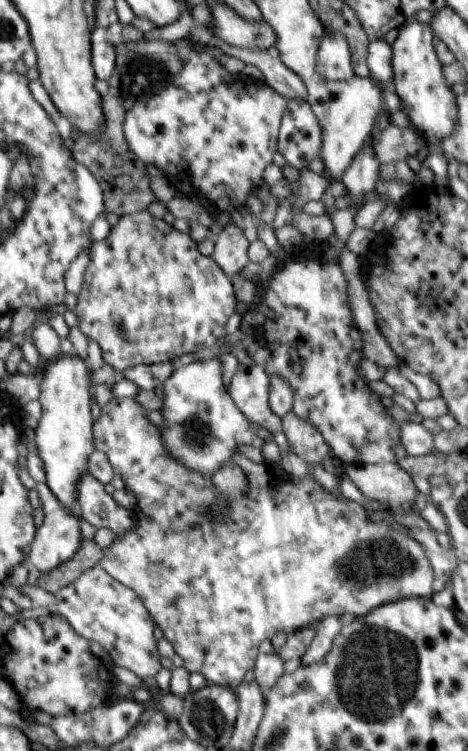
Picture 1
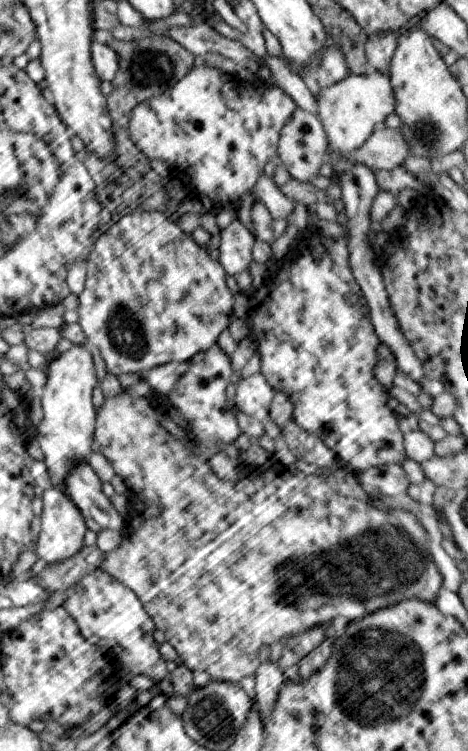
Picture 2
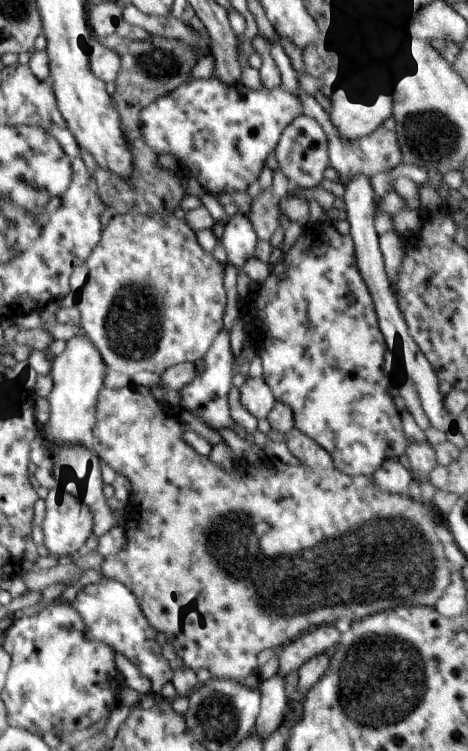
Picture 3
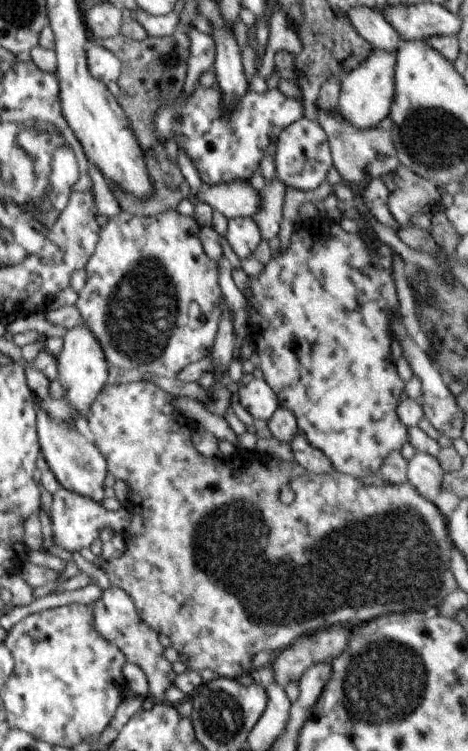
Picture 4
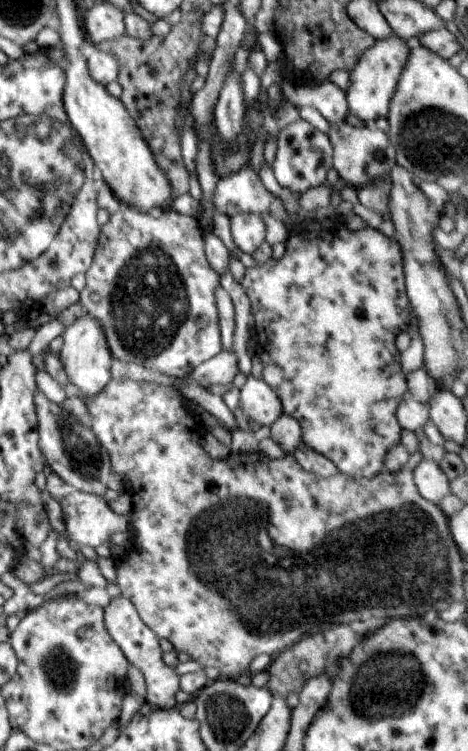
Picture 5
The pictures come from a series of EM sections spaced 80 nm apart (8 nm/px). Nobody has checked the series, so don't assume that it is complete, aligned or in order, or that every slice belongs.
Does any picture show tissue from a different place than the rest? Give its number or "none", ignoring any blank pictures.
none

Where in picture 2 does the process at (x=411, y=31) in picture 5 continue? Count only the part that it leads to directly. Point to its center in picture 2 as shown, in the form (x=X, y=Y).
(x=442, y=23)

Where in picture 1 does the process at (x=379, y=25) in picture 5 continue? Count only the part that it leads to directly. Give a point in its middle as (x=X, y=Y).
(x=379, y=58)

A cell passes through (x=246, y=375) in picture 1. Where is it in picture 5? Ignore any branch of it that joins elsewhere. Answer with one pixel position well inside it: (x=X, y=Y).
(x=260, y=402)

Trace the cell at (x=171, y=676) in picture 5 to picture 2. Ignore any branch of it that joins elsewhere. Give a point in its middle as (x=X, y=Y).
(x=109, y=614)

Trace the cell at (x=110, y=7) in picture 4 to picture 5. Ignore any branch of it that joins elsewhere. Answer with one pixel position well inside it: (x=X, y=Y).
(x=105, y=22)

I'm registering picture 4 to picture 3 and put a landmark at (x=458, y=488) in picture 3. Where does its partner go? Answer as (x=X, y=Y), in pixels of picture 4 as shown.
(x=458, y=488)

